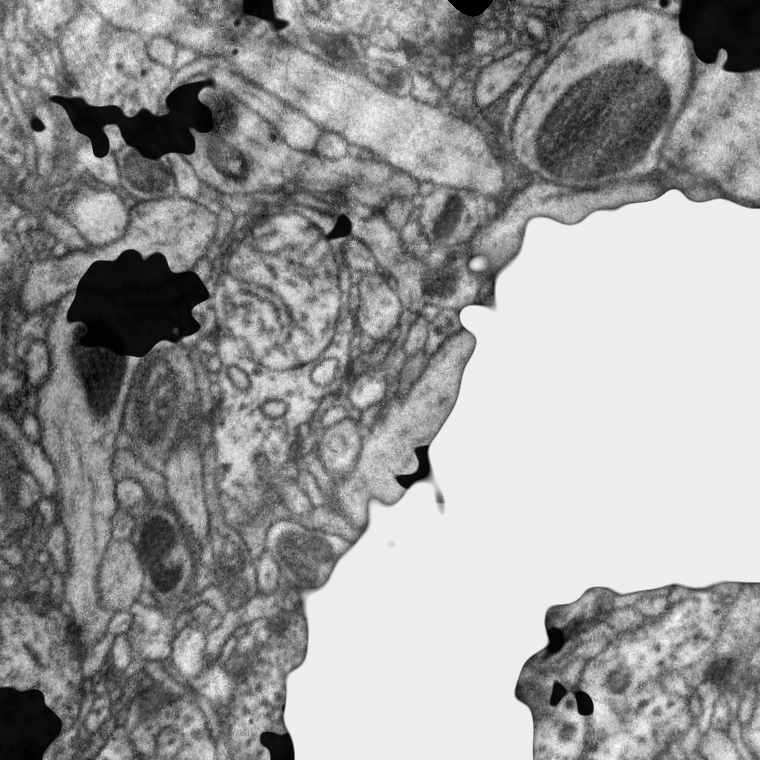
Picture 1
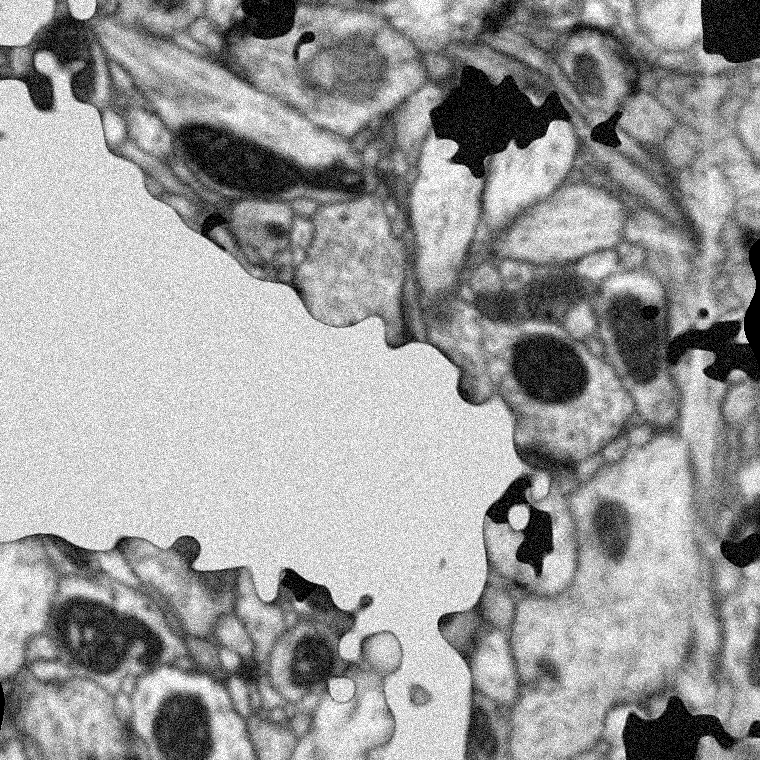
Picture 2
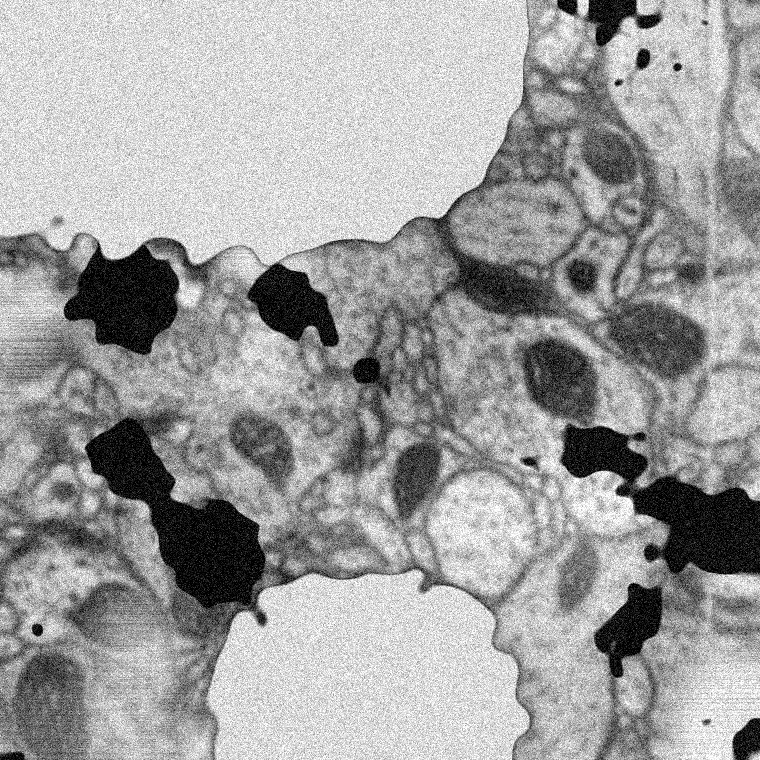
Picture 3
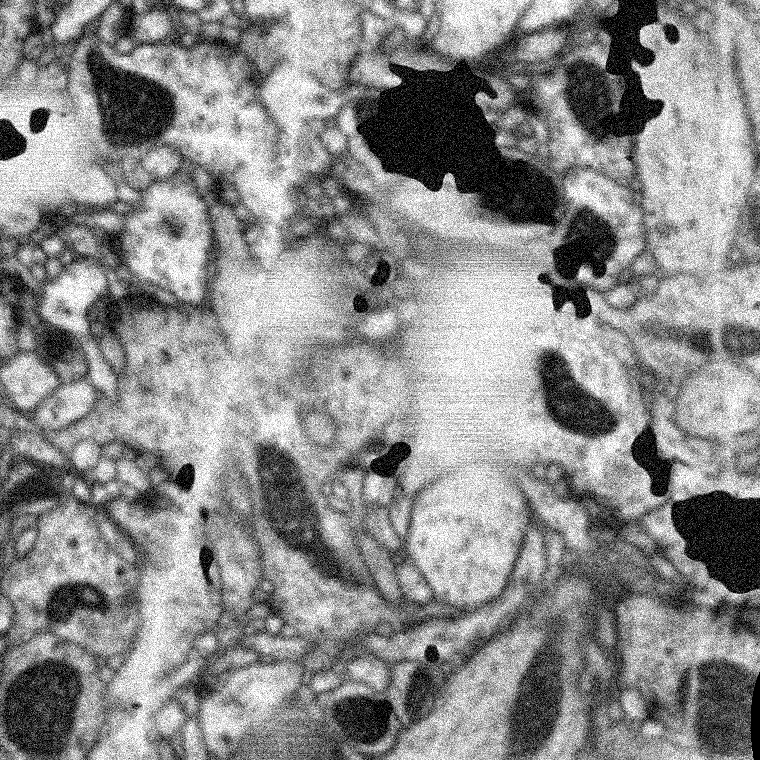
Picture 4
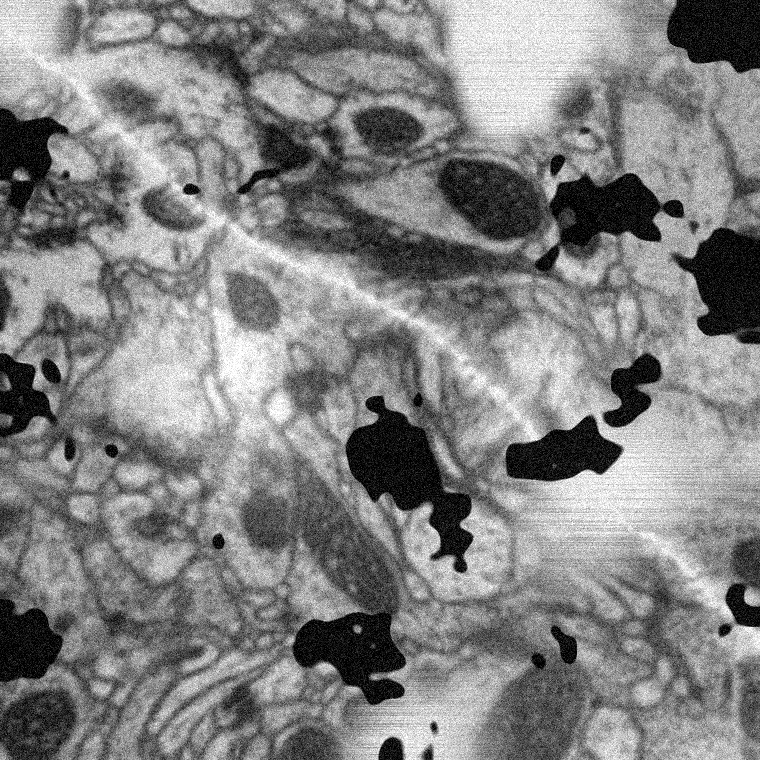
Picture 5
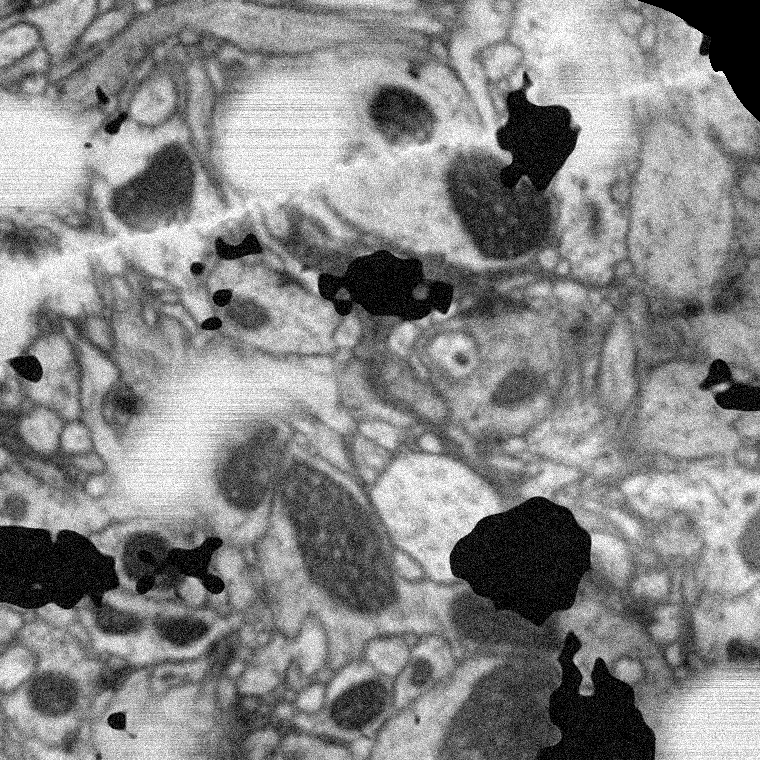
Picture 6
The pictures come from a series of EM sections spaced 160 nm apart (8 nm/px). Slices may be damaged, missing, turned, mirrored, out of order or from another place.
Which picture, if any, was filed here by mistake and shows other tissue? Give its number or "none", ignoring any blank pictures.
1

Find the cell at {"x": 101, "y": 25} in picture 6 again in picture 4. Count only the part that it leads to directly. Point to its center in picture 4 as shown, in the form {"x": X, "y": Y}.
{"x": 150, "y": 27}

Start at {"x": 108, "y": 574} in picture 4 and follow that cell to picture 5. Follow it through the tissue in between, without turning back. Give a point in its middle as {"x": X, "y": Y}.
{"x": 56, "y": 617}

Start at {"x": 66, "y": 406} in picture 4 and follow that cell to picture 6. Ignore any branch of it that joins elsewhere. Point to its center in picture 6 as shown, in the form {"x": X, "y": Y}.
{"x": 41, "y": 432}

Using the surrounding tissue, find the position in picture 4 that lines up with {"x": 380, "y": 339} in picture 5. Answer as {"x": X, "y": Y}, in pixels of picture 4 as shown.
{"x": 370, "y": 328}

